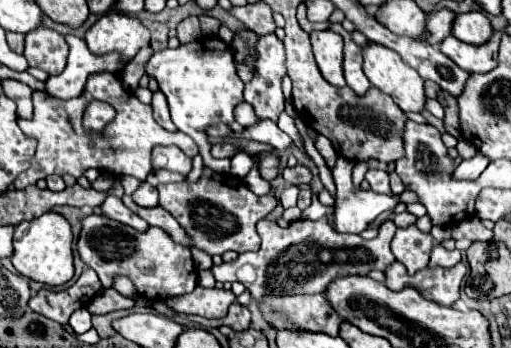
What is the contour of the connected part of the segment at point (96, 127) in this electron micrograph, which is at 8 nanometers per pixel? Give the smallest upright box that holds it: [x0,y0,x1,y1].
[82,100,116,134]

